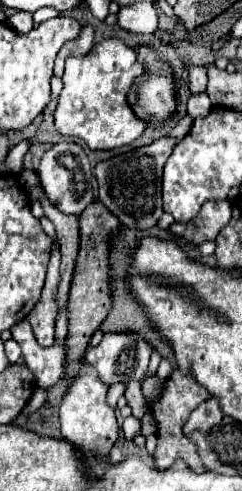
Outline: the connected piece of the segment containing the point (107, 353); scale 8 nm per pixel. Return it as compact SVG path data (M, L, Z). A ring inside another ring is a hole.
M106 333L96 347L88 347L86 365L94 367L102 383L140 381L150 363L150 345L132 333Z

